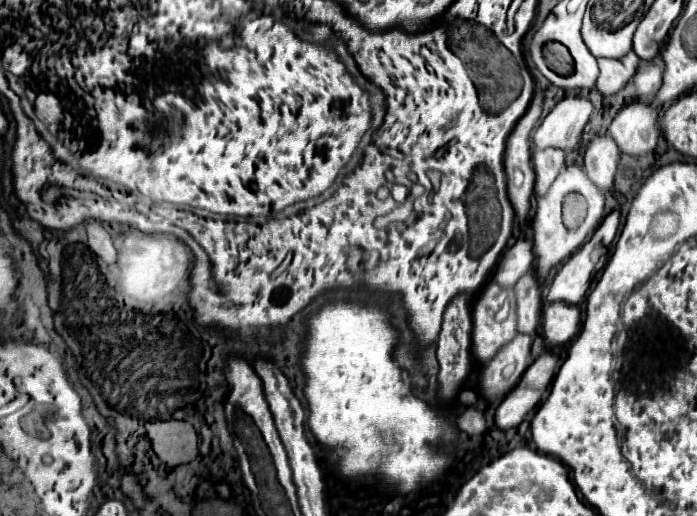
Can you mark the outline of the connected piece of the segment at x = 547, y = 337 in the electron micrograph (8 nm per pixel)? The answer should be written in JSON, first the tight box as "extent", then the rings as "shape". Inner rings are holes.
{"extent":[542,303,580,351],"shape":[[[552,303],[552,307],[544,307],[542,321],[544,347],[548,351],[552,351],[554,347],[562,347],[578,333],[578,325],[580,325],[578,307],[564,307],[564,303]]]}

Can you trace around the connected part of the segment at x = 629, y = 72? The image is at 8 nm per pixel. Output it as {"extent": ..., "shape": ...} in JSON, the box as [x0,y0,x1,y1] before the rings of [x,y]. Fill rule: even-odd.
{"extent":[596,53,640,97],"shape":[[[634,53],[626,55],[624,59],[598,59],[600,77],[598,77],[596,89],[604,97],[616,95],[636,75],[638,63],[640,63],[640,59]]]}

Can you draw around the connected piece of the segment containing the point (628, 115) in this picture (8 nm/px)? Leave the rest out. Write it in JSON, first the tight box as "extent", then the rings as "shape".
{"extent":[608,103,660,157],"shape":[[[630,103],[628,107],[624,107],[608,127],[608,133],[616,141],[620,153],[642,157],[654,151],[660,135],[656,117],[658,113],[652,105]]]}

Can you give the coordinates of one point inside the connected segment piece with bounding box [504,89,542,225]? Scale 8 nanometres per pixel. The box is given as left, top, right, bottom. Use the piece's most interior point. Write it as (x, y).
(519, 173)

